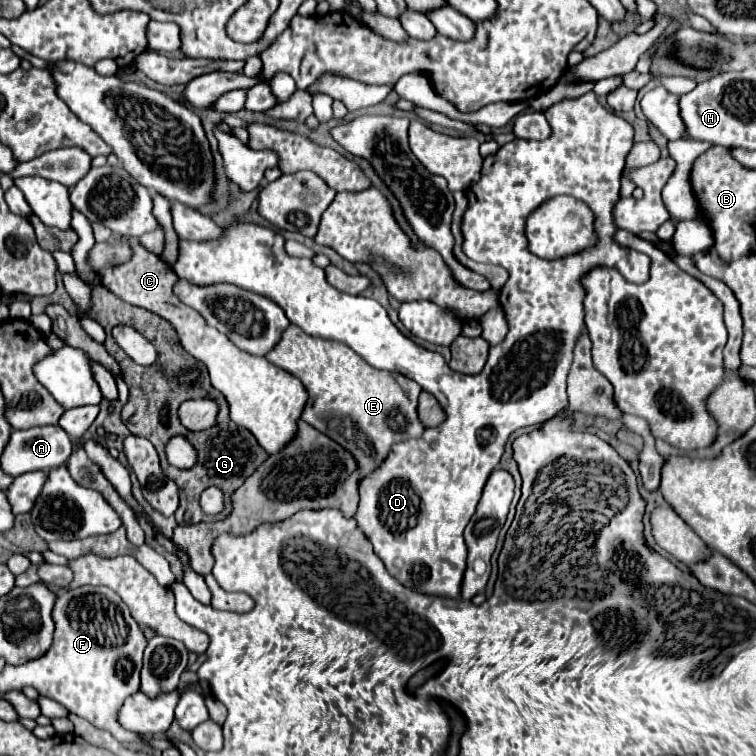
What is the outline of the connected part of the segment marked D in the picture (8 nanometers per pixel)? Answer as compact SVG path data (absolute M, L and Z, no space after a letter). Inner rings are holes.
M586 93L578 99L560 101L554 107L546 109L544 115L552 127L548 139L514 139L502 145L494 155L484 159L480 181L466 191L470 205L462 219L464 253L480 263L502 265L510 273L506 285L500 289L500 305L504 307L510 331L500 345L490 349L484 369L476 375L452 371L440 353L426 351L424 347L416 345L412 339L402 335L378 301L366 299L362 295L354 297L342 293L326 281L324 269L316 267L310 259L288 257L284 251L284 237L276 229L266 229L242 221L224 229L226 235L218 241L180 241L180 257L174 263L176 275L188 279L190 283L196 283L198 287L230 283L272 299L276 305L284 309L286 317L308 335L346 343L372 367L384 371L398 371L414 379L424 391L432 393L438 399L438 403L448 415L446 421L434 429L428 429L418 439L408 439L392 447L388 459L360 485L362 491L356 513L358 527L362 529L362 533L368 535L368 541L374 545L374 553L382 559L388 573L410 591L422 595L436 595L448 599L460 597L460 583L466 569L468 553L462 531L474 515L488 475L492 473L492 469L496 469L504 453L504 443L516 429L540 425L542 421L550 419L568 405L566 375L572 365L574 345L584 331L584 275L596 267L610 267L618 269L628 281L636 284L646 283L650 279L650 257L640 251L622 247L614 241L614 233L618 231L618 227L614 227L612 211L620 197L620 175L624 169L624 159L632 147L634 127L622 117L616 117L612 111L602 107L594 93ZM542 195L572 195L588 203L588 207L594 211L598 219L598 243L594 247L588 247L580 253L562 259L548 261L534 257L528 249L526 219L530 211L542 205Z

